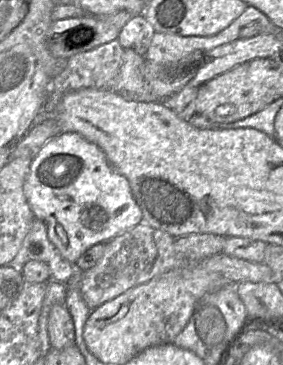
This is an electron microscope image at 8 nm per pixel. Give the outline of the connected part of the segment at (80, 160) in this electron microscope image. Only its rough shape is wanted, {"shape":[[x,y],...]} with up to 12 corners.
{"shape":[[60,133],[24,192],[73,264],[143,220],[97,145]]}

